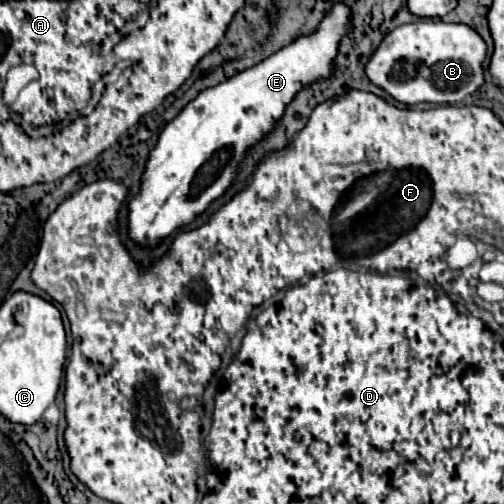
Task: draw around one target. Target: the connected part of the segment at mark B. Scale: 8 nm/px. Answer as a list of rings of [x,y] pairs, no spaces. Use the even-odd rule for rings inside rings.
[[[419,20],[403,24],[385,36],[377,52],[367,62],[367,76],[387,90],[397,102],[457,104],[483,86],[483,62],[487,44],[467,24],[447,24],[441,20]]]

